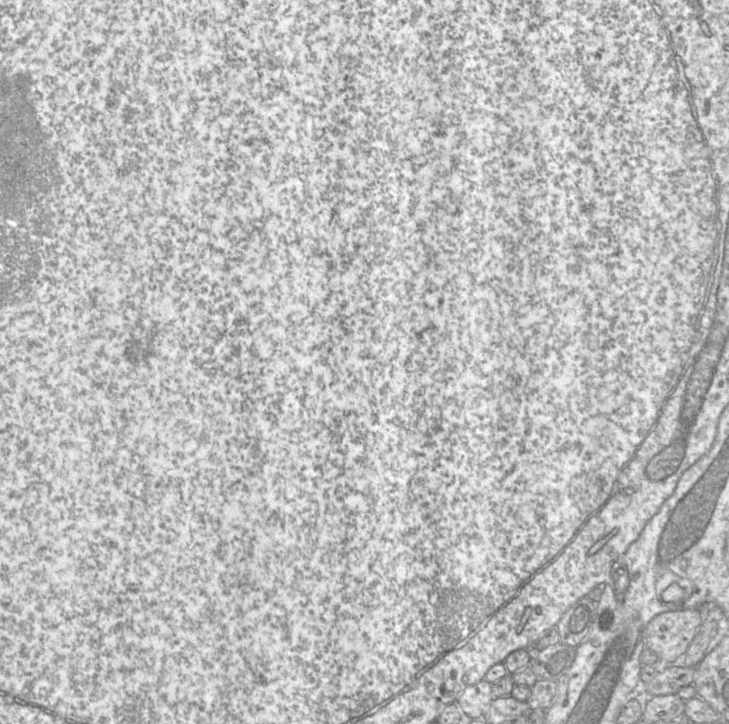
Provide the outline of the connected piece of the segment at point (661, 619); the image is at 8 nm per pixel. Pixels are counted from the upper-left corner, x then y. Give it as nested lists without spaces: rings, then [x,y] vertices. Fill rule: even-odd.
[[[699,608],[663,612],[647,624],[645,647],[658,656],[662,665],[676,664],[685,654],[702,622]]]

